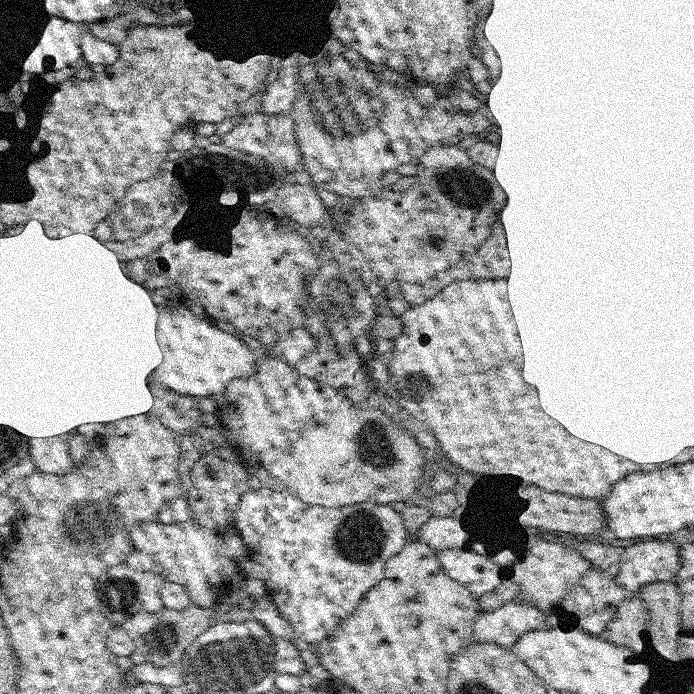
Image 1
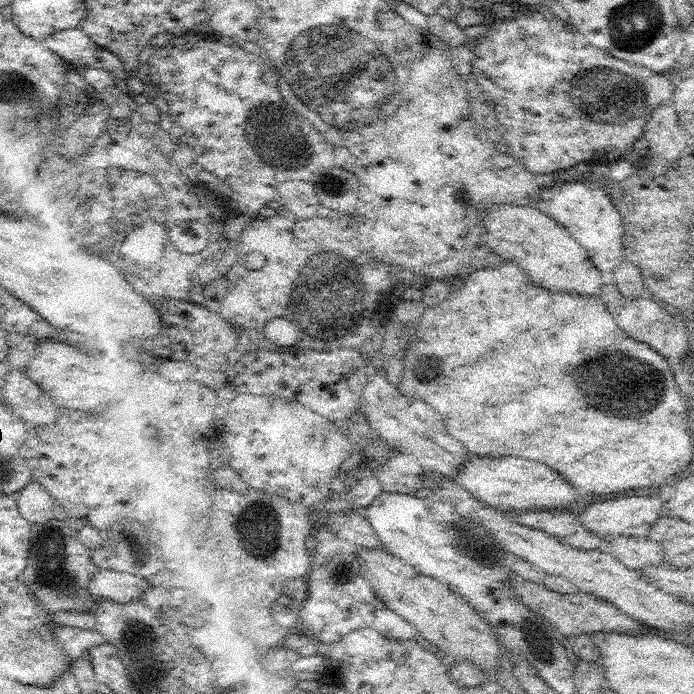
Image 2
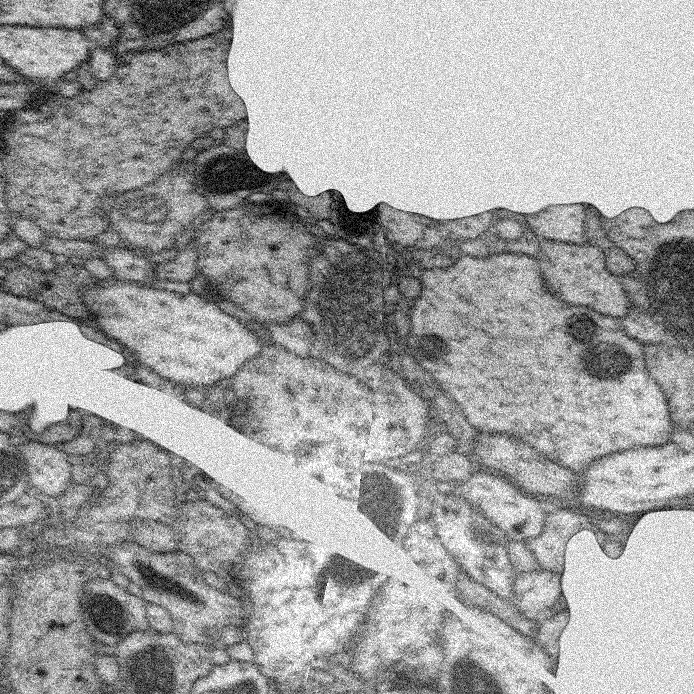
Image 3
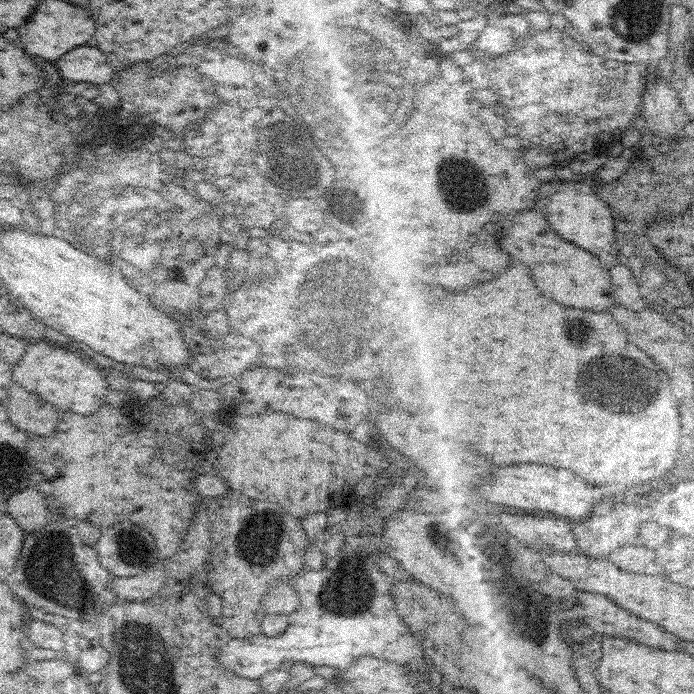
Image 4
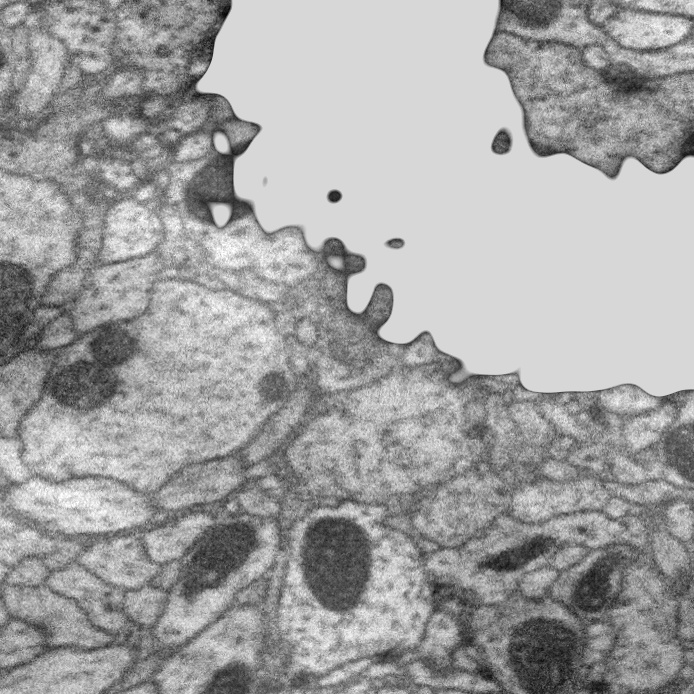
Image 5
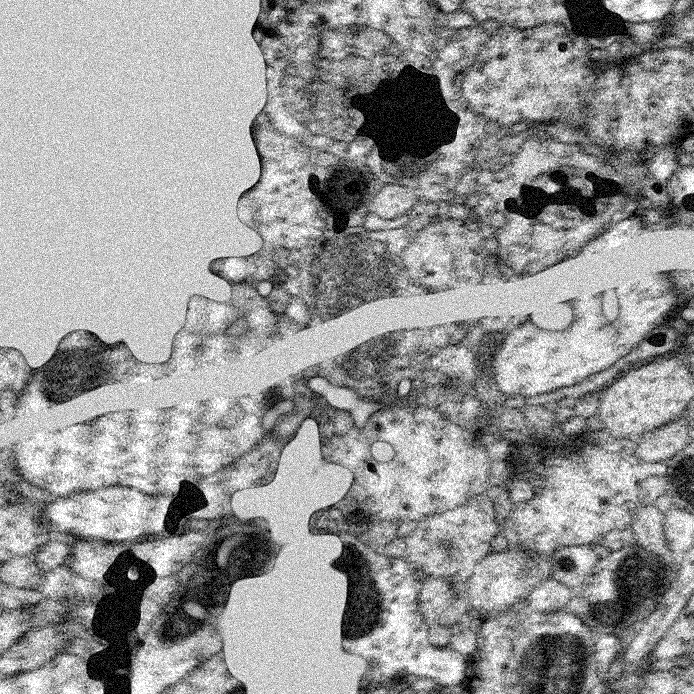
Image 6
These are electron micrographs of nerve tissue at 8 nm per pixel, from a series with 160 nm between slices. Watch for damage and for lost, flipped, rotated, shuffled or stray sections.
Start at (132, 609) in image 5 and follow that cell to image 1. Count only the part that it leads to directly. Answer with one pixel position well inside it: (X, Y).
(505, 626)

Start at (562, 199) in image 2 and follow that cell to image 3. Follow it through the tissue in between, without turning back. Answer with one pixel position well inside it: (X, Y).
(559, 214)

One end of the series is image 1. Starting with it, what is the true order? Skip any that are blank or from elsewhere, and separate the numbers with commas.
1, 3, 5, 6, 4, 2

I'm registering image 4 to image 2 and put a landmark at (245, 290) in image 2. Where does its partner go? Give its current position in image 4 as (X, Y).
(251, 306)

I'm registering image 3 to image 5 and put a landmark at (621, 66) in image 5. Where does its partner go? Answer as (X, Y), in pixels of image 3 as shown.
(73, 81)

